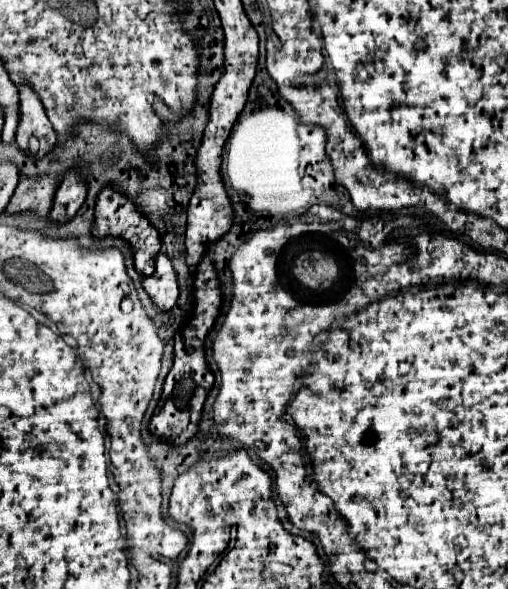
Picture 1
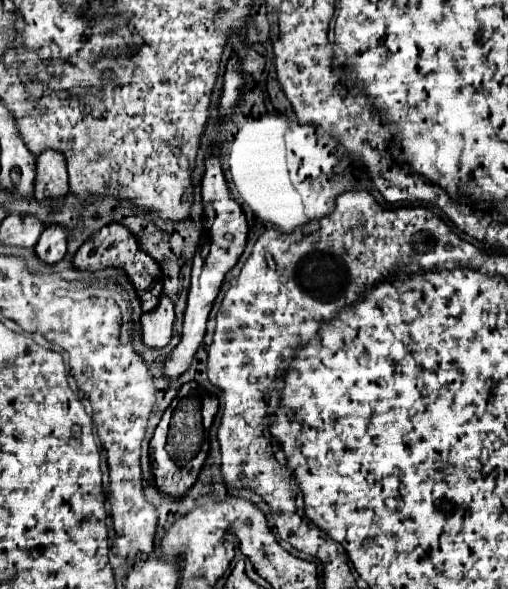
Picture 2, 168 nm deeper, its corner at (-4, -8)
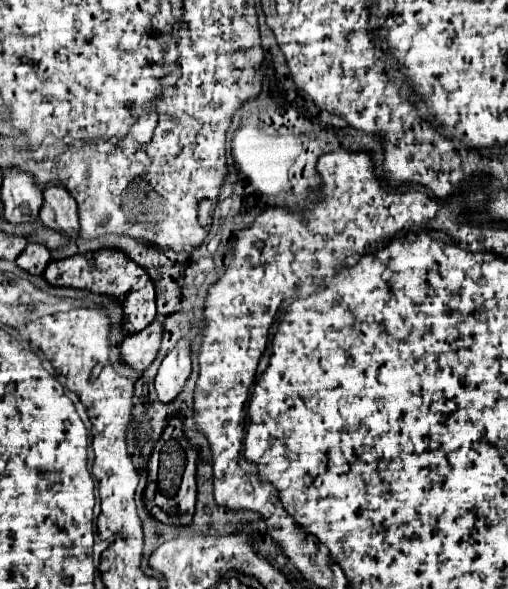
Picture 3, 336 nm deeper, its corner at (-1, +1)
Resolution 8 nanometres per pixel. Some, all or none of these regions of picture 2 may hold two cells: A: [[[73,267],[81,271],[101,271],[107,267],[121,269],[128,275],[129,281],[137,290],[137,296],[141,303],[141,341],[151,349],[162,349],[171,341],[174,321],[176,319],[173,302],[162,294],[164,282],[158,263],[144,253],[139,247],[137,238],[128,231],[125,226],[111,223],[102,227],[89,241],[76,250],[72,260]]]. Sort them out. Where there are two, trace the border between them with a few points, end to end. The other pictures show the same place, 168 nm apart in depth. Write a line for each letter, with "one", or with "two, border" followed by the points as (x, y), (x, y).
A: two, border (162, 294), (157, 306), (142, 314)

